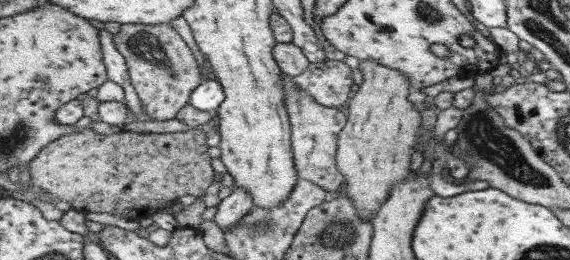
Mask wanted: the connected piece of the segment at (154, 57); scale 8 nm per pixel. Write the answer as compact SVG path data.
M124 24L113 40L126 57L132 84L152 121L174 120L182 108L191 104L192 92L204 80L202 66L172 24Z

